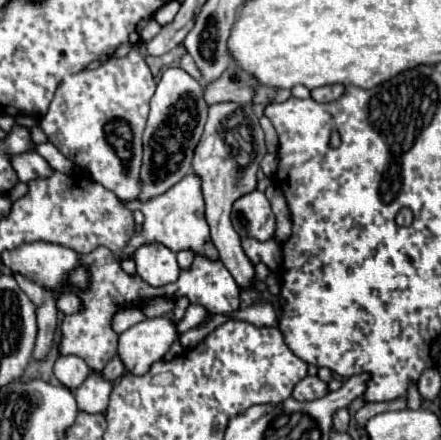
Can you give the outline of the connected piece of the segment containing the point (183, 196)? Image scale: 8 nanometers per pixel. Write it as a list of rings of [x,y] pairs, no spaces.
[[[190,173],[182,181],[178,181],[174,187],[170,187],[166,193],[162,193],[150,201],[122,202],[132,212],[140,210],[144,213],[144,229],[130,239],[124,253],[132,257],[134,249],[138,245],[160,241],[162,245],[166,245],[172,251],[192,249],[196,255],[208,255],[208,257],[218,259],[214,245],[210,245],[210,231],[208,231],[208,225],[204,219],[204,197],[202,197],[200,183],[202,183],[202,179],[196,173]]]

